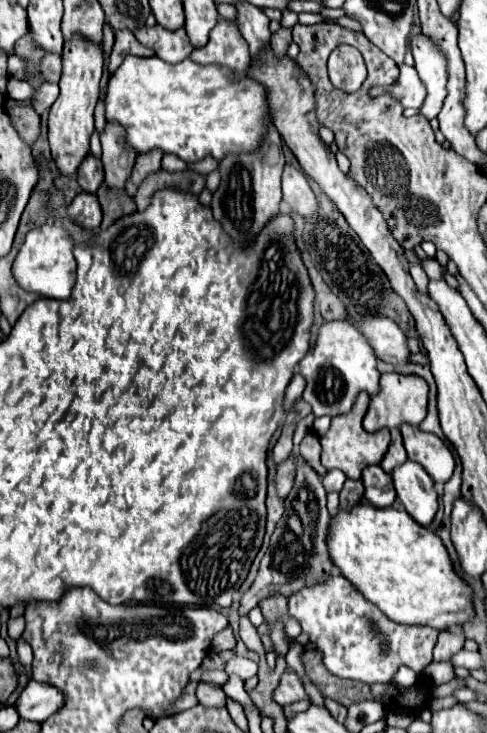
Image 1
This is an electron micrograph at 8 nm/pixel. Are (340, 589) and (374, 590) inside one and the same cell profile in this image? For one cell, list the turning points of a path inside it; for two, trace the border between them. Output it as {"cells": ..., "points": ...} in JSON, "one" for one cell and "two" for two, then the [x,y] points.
{"cells":"two","points":[[337,572],[341,576],[346,577],[349,582],[352,582],[357,592],[360,592],[361,596],[365,597],[365,600],[376,605],[386,616]]}

